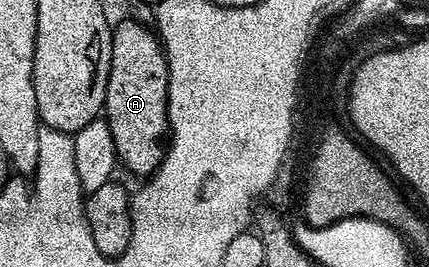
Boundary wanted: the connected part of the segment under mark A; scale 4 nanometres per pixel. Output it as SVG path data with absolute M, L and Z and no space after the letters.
M128 17L118 22L111 32L111 71L107 95L103 101L105 117L109 124L109 132L113 132L115 156L135 174L150 176L158 170L165 153L165 135L169 130L167 120L167 56L163 52L163 43L156 31L143 26Z

